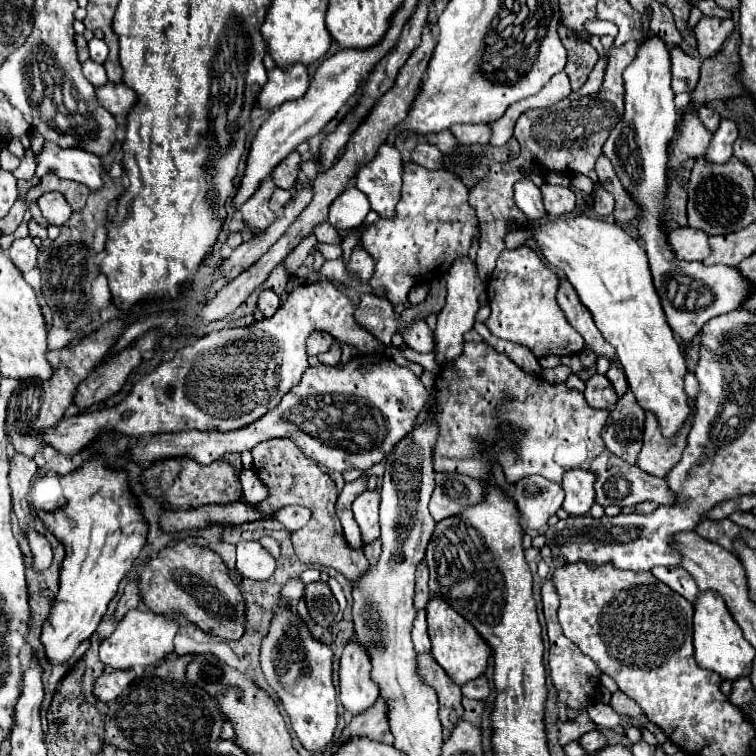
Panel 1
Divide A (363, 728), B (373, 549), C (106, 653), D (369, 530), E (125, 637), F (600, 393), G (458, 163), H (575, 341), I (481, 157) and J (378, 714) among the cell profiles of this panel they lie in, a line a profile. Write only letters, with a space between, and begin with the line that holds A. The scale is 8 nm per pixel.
A J
B
C E
D
F
G I
H

